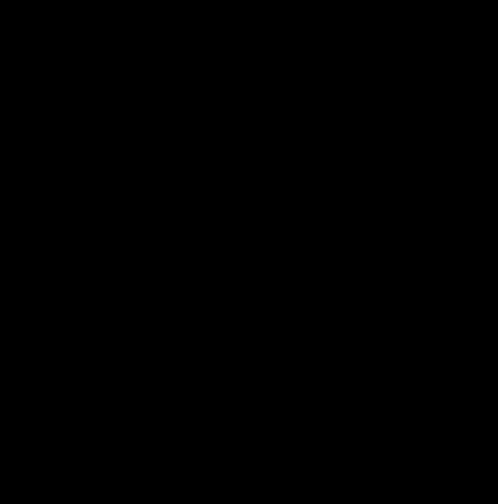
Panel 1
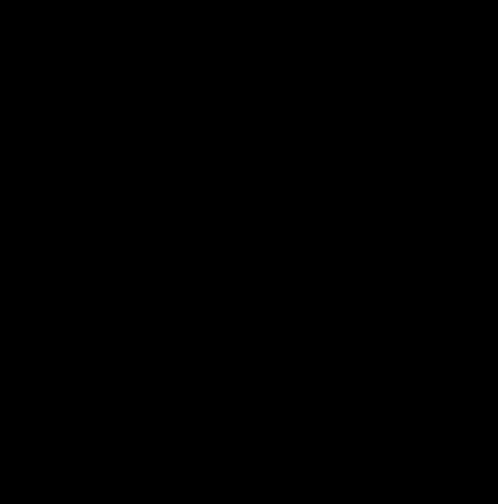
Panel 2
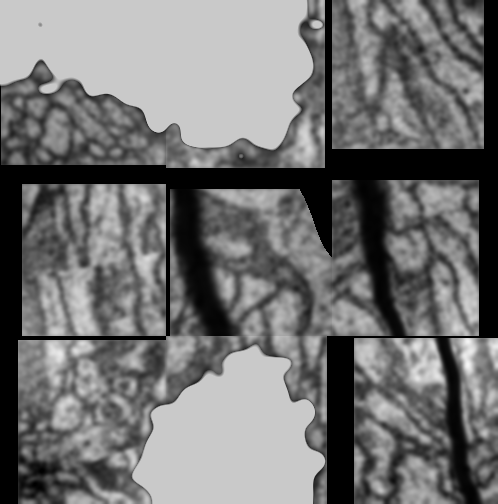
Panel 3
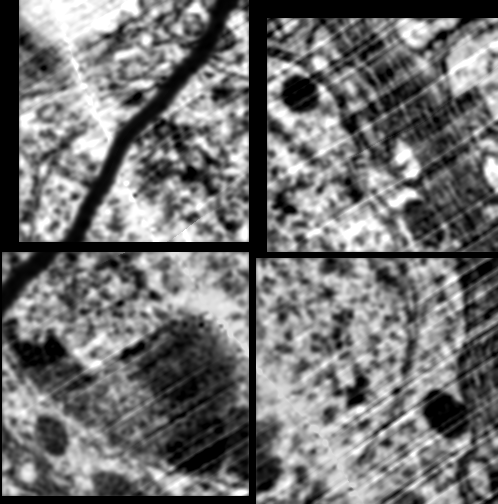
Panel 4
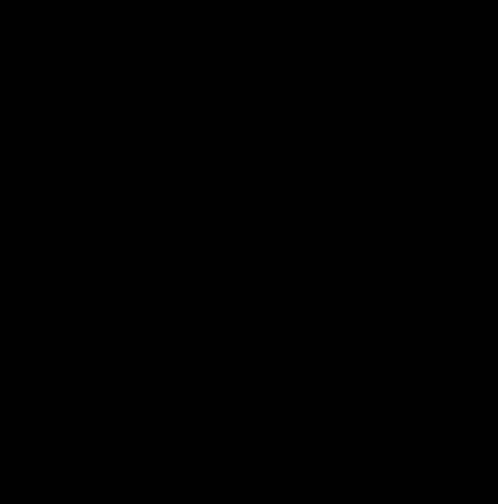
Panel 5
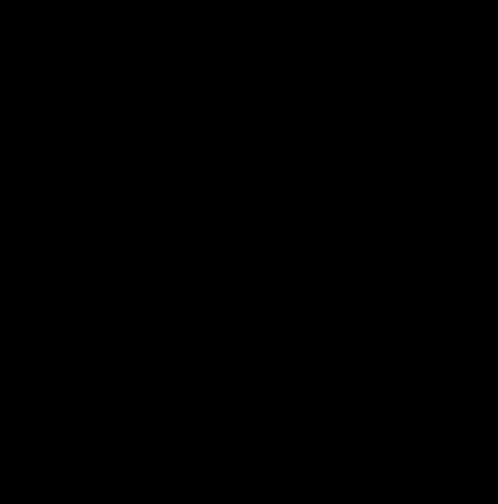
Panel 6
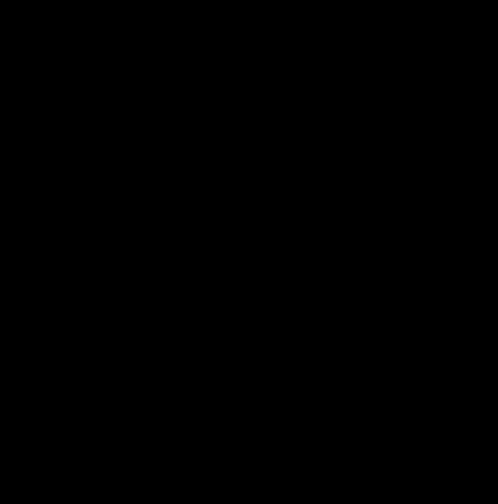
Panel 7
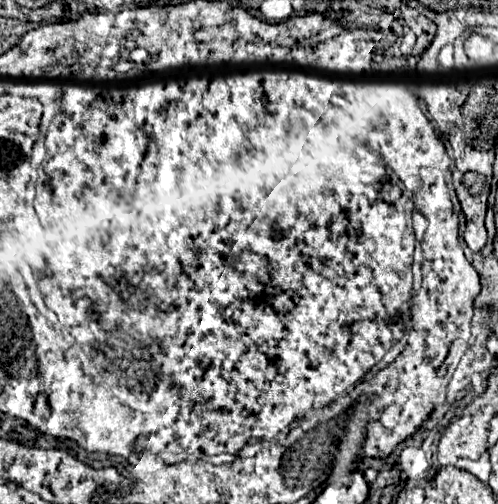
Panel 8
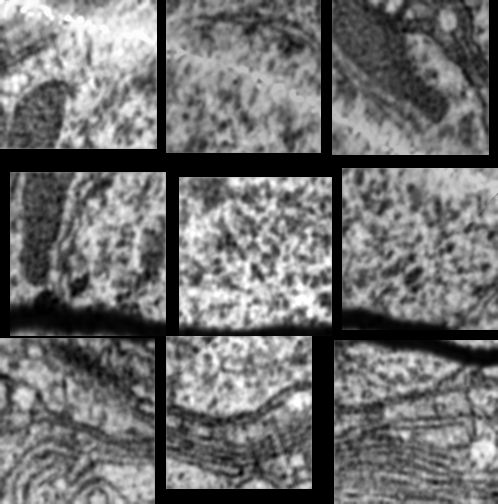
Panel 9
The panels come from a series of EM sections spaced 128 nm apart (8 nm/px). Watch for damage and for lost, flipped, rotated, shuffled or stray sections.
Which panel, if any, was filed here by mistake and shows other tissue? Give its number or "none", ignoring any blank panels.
3

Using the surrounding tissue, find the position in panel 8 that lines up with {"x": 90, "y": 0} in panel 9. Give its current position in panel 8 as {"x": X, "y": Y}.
{"x": 80, "y": 444}

